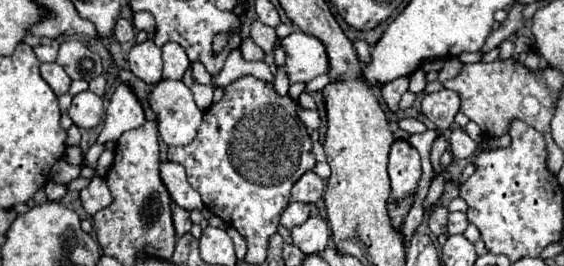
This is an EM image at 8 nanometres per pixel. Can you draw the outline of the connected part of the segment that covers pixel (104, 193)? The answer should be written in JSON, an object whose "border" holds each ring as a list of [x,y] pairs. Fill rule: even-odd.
{"border":[[[94,176],[92,182],[80,192],[80,200],[84,210],[94,216],[98,210],[112,204],[112,192],[108,190],[108,184],[104,182],[104,178]]]}

